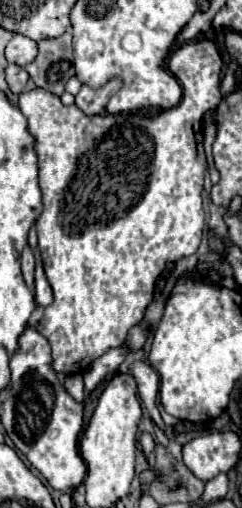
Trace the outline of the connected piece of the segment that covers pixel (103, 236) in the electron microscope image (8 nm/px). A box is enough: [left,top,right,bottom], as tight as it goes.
[19,38,223,374]

